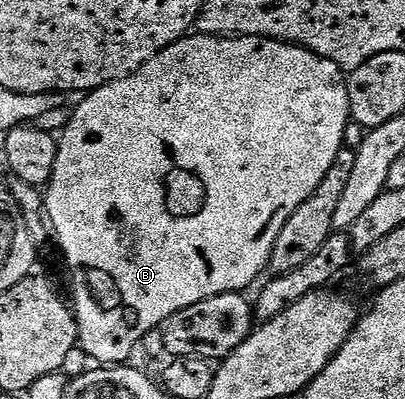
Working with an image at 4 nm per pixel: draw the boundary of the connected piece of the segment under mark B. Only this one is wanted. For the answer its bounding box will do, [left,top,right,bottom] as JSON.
[44,34,352,366]

